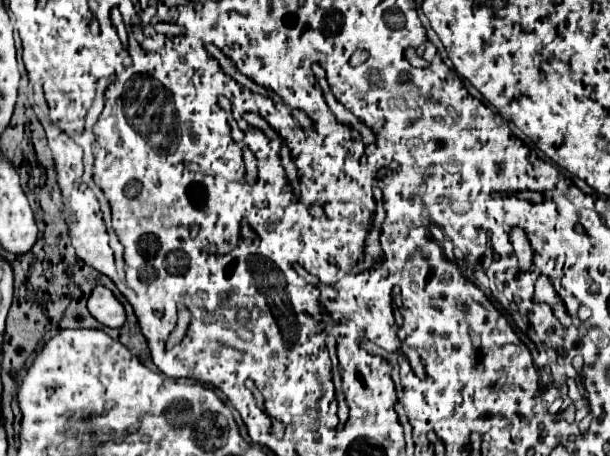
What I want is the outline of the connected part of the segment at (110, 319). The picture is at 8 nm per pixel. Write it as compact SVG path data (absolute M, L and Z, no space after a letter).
M97 285L89 297L91 315L105 327L121 327L125 323L125 309L121 301L105 285Z

